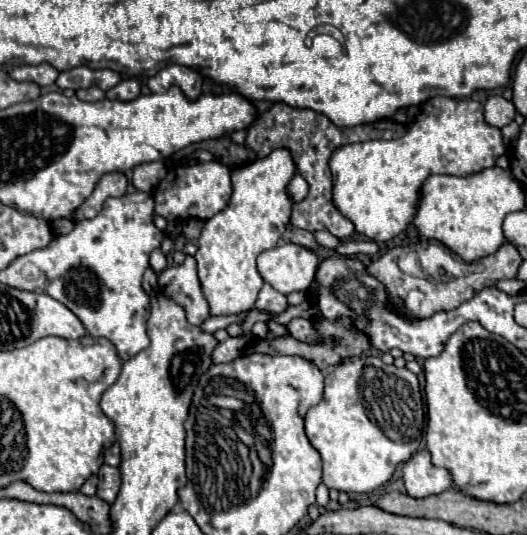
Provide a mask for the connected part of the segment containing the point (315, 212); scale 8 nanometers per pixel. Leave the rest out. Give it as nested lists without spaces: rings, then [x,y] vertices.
[[[278,102],[252,122],[252,126],[248,128],[246,146],[252,148],[258,154],[258,158],[268,156],[272,152],[272,148],[288,148],[292,152],[296,166],[298,166],[298,174],[302,174],[304,180],[310,184],[308,196],[302,202],[294,204],[290,224],[296,228],[310,230],[310,232],[328,230],[336,238],[344,240],[354,234],[354,226],[330,204],[330,192],[332,192],[332,174],[328,168],[330,154],[336,148],[350,144],[350,142],[366,142],[366,140],[374,140],[374,138],[392,140],[392,138],[404,136],[406,130],[408,130],[406,124],[400,124],[392,118],[378,120],[372,124],[360,124],[360,126],[352,126],[352,128],[338,128],[320,112],[298,110],[298,108],[290,108],[288,104]]]

